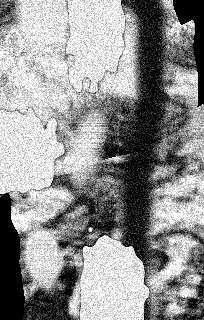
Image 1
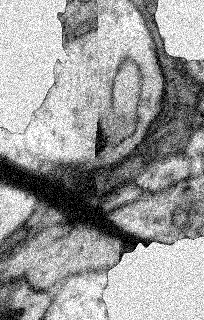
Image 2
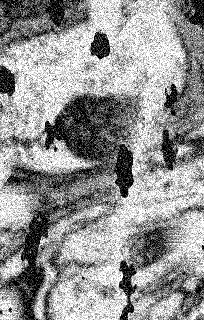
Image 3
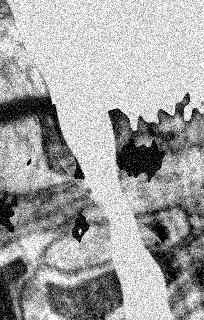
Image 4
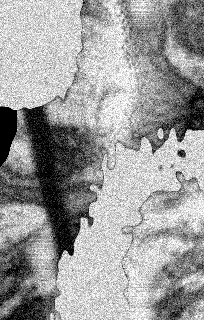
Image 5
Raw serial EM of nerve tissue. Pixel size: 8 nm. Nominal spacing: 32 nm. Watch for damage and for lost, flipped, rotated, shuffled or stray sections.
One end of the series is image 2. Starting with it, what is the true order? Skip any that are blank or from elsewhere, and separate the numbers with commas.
2, 5, 1, 3, 4

